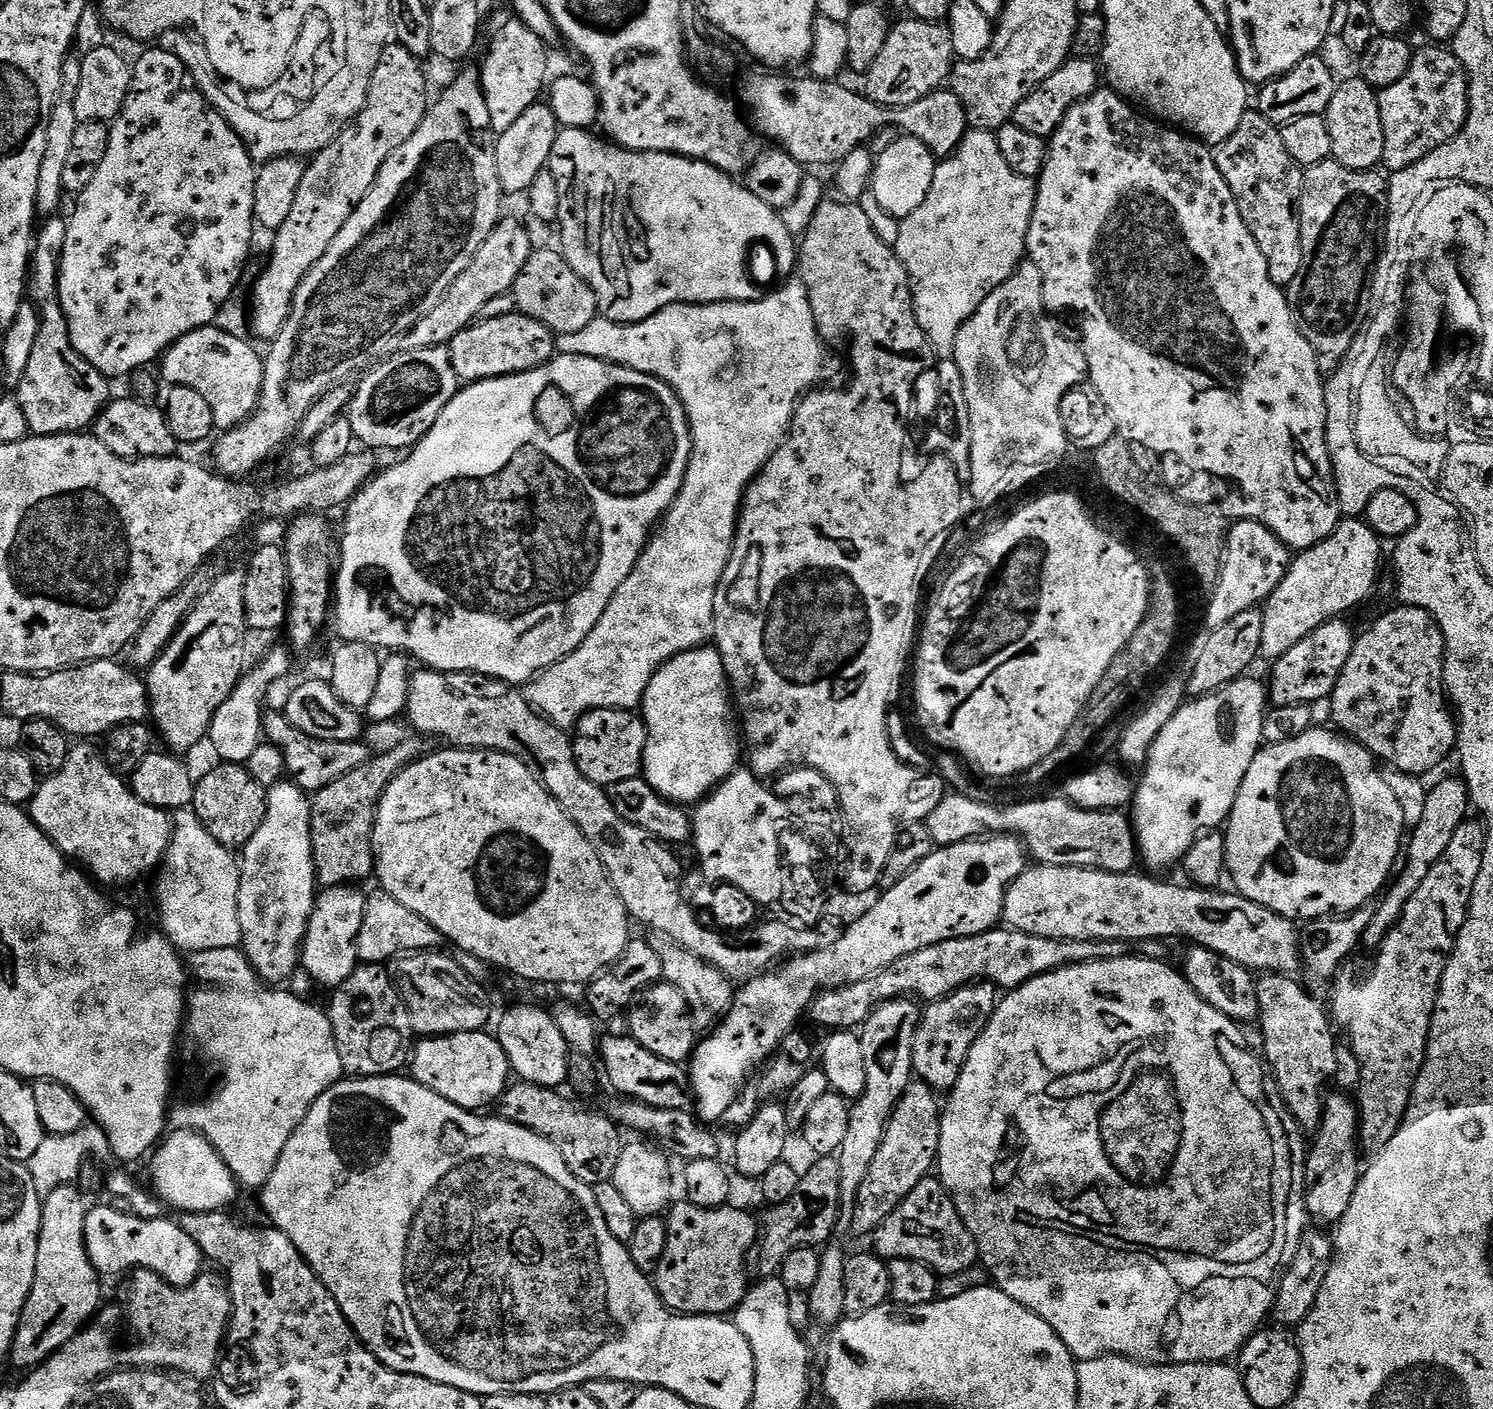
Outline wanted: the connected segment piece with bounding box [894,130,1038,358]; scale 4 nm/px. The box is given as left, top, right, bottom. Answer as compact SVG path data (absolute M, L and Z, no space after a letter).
M969 130L955 152L951 156L943 157L937 163L933 185L930 186L930 192L926 196L926 200L922 206L919 206L918 210L914 210L908 217L900 220L900 229L898 230L898 238L894 245L894 251L900 257L901 262L903 262L904 269L908 271L908 279L912 282L912 298L916 306L918 322L941 357L948 358L955 353L956 335L962 330L964 323L976 313L978 306L982 306L984 299L993 290L998 286L1002 286L1002 282L1006 282L1012 277L1012 273L1020 267L1022 261L1025 259L1028 246L1028 231L1030 230L1030 220L1036 206L1037 193L1038 184L1033 177L1023 176L1014 170L1010 170L1010 165L1007 164L1006 158L1002 158L1002 154L998 148L996 132Z

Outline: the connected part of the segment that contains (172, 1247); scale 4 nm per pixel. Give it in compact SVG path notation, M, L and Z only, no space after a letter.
M89 1207L86 1218L86 1250L90 1262L101 1277L120 1276L145 1268L158 1274L168 1284L185 1288L195 1282L205 1271L206 1257L203 1250L182 1230L175 1219L147 1220L133 1216L131 1211L119 1212L116 1208Z

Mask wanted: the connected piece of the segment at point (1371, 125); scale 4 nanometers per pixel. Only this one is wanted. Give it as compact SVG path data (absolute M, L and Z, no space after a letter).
M1355 79L1348 80L1345 84L1344 81L1337 83L1334 98L1330 98L1326 119L1330 126L1332 159L1350 170L1371 172L1383 161L1386 146L1382 130L1380 97L1377 89L1371 88L1364 79Z

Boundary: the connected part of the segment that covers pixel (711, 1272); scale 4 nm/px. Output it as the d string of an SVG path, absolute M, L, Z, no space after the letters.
M673 1203L667 1213L666 1221L668 1226L668 1244L662 1254L659 1264L654 1271L654 1283L656 1293L664 1300L667 1308L671 1308L677 1314L687 1314L690 1316L724 1316L731 1313L744 1300L744 1296L749 1290L750 1279L748 1280L748 1251L755 1249L758 1244L758 1220L755 1220L748 1212L743 1212L740 1208L725 1206L722 1208L699 1208L690 1203Z

